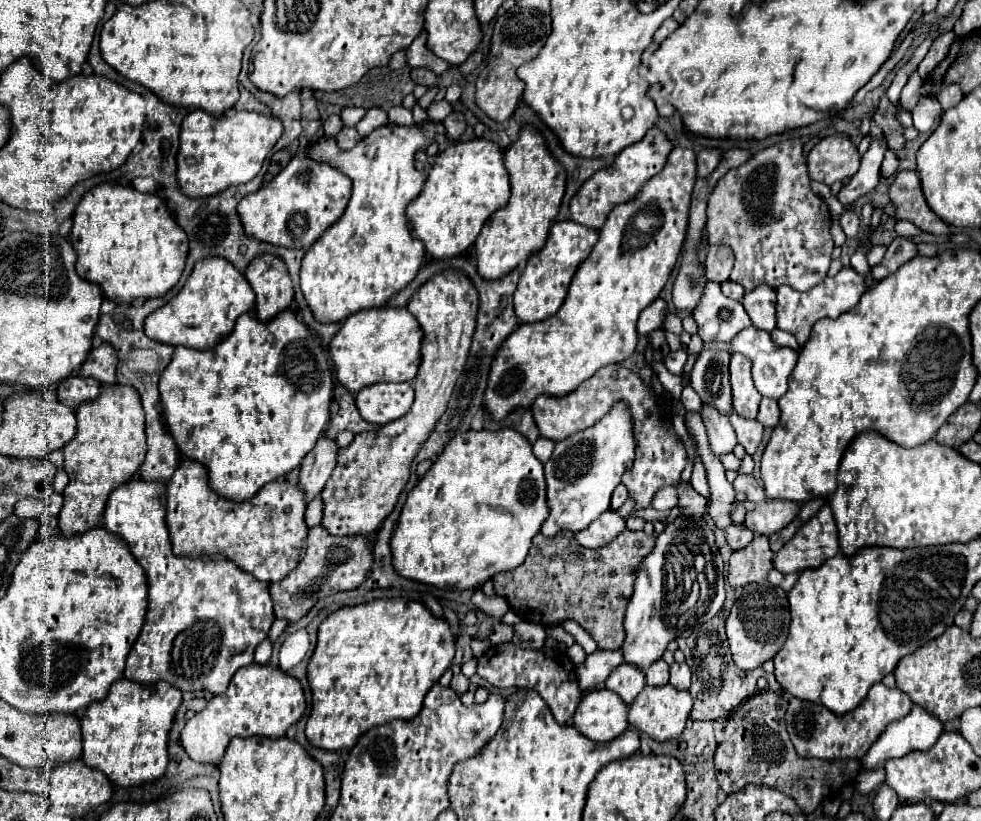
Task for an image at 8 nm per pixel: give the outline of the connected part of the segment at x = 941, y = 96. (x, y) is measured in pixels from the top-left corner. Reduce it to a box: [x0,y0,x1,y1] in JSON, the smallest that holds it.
[937,84,963,110]

